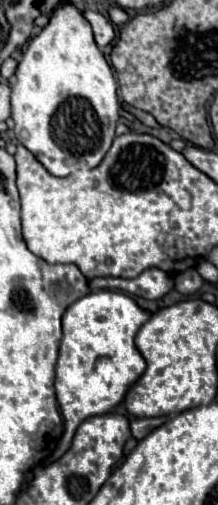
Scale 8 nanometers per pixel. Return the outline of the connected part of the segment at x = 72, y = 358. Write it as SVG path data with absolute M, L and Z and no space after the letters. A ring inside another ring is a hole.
M114 290L90 292L66 310L62 316L62 344L54 378L56 398L64 416L64 432L44 465L64 455L82 420L112 412L124 400L128 388L144 374L146 362L138 352L134 338L148 318L148 312L144 312L130 296Z

